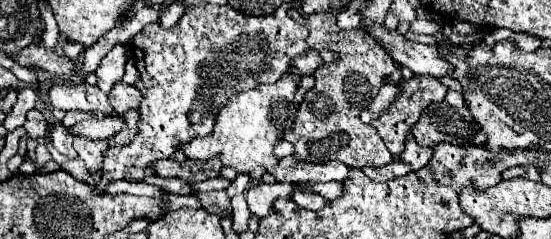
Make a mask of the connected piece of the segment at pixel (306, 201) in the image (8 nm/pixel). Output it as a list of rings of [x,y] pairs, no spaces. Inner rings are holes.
[[[296,192],[294,196],[292,196],[292,200],[300,206],[300,208],[306,208],[306,210],[320,210],[320,208],[324,208],[326,204],[328,204],[328,200],[324,198],[324,196],[320,196],[320,194],[316,194],[316,192]]]

